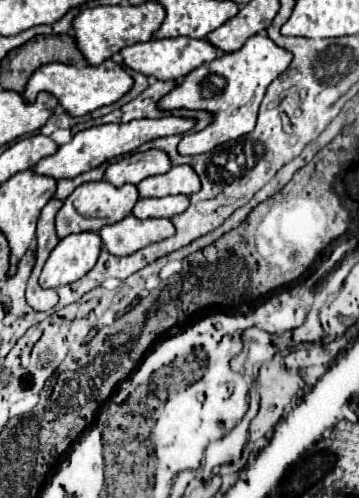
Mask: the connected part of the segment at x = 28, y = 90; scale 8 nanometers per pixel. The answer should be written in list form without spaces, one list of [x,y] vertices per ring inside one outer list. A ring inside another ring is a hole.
[[[111,59],[103,61],[97,67],[91,67],[91,65],[75,67],[75,65],[63,65],[63,63],[49,63],[31,75],[31,79],[25,85],[23,97],[25,97],[25,103],[33,103],[37,93],[41,93],[41,91],[51,93],[53,97],[57,97],[59,105],[69,115],[79,117],[79,115],[91,113],[103,105],[111,105],[111,103],[119,101],[131,87],[133,87],[131,75],[121,65],[113,63]]]

